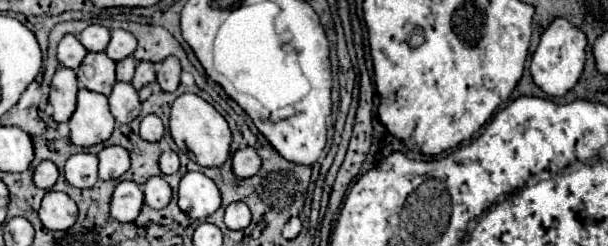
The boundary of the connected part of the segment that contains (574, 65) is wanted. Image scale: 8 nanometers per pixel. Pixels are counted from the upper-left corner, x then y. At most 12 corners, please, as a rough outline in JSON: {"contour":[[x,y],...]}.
{"contour":[[555,18],[531,66],[535,84],[567,94],[583,72],[585,32]]}

